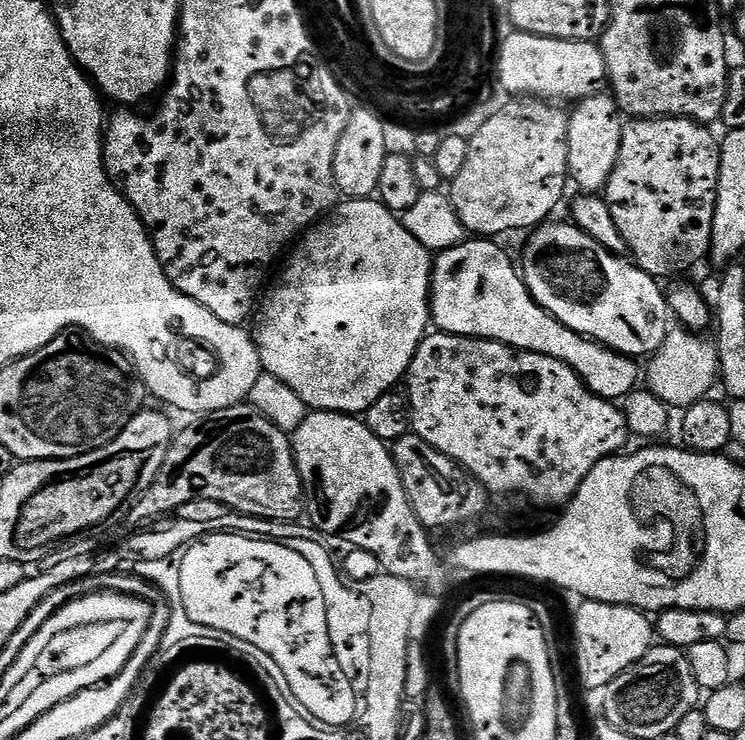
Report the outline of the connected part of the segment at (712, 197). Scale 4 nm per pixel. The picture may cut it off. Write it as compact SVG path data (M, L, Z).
M657 116L655 118L636 118L625 123L622 142L618 150L618 158L614 170L610 174L608 184L602 193L604 201L610 206L610 214L614 214L614 222L618 230L622 230L622 238L626 238L626 246L631 259L637 268L646 274L657 278L676 276L687 268L692 268L700 259L709 255L712 246L712 227L714 226L714 210L716 209L716 187L720 177L720 144L718 136L712 133L711 127L705 126L698 120L690 120L683 116Z

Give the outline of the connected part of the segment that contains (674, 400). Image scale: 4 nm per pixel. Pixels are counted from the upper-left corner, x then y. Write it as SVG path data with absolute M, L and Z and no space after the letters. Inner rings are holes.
M671 329L662 346L652 354L644 368L644 380L647 389L656 395L668 407L677 410L683 410L698 400L705 399L719 377L719 364L717 362L717 348L711 339L704 339L699 333L684 329Z

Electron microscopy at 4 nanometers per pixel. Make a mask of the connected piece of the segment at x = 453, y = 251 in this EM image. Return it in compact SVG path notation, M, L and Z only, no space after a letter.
M466 238L458 246L439 253L432 261L430 320L441 332L452 336L476 336L496 340L521 352L533 352L568 364L595 396L613 402L623 401L636 391L642 368L633 357L623 356L589 336L570 330L554 318L530 294L524 277L492 238Z

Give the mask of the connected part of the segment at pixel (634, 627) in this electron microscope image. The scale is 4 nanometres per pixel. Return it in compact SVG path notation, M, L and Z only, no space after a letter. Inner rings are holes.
M584 600L576 612L576 672L588 688L603 690L654 646L654 624L638 608Z

